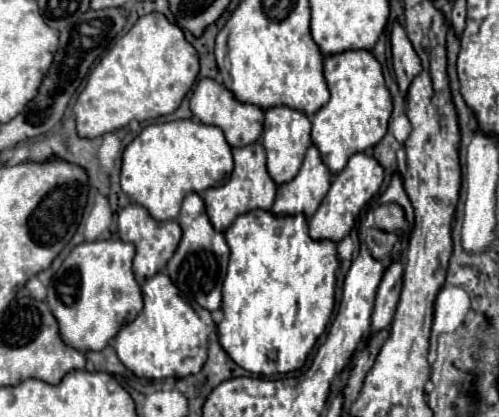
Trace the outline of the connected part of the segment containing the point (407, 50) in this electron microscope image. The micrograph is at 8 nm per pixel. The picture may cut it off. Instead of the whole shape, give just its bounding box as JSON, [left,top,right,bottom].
[391,21,421,95]

